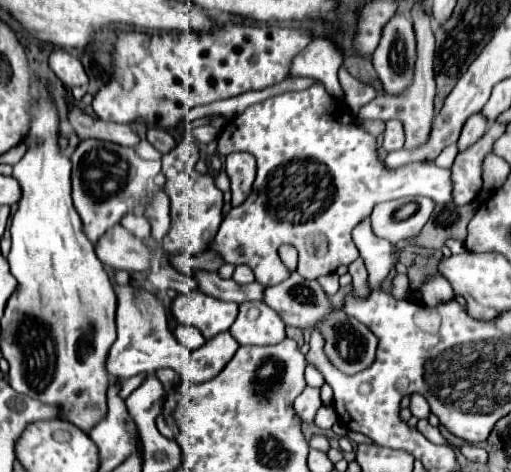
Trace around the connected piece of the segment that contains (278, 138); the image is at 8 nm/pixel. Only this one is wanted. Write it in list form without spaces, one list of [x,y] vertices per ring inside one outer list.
[[[316,84],[302,92],[284,92],[264,102],[248,106],[240,116],[232,118],[218,136],[218,152],[250,152],[258,162],[258,178],[252,194],[244,204],[232,208],[208,250],[218,252],[226,264],[250,266],[256,280],[266,286],[284,282],[292,272],[282,264],[278,248],[292,244],[298,250],[296,272],[306,280],[316,280],[324,274],[336,272],[338,266],[348,266],[358,258],[358,250],[352,242],[352,228],[360,218],[368,216],[378,202],[396,200],[402,196],[428,196],[436,204],[452,202],[452,172],[428,164],[412,164],[400,170],[384,170],[374,154],[376,140],[364,132],[352,112],[336,102],[322,84]]]

